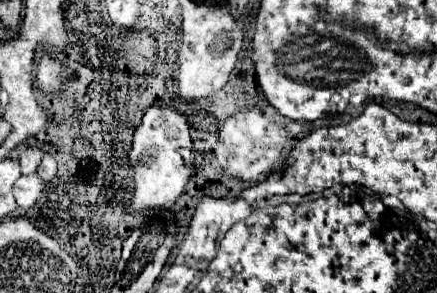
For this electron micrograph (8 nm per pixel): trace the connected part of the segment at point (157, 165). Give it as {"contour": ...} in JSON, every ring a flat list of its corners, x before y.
{"contour":[[153,103,133,137,133,149,129,153,131,167,135,169,135,197,129,205,129,215,145,217,151,209,167,209,183,193,191,173,193,173,193,141,189,135,189,125,185,115,175,111,169,105]]}

